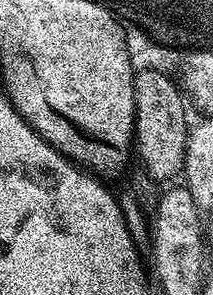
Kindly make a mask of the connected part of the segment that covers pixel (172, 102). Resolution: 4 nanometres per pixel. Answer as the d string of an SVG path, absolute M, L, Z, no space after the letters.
M156 68L140 69L133 75L135 82L136 130L134 133L134 152L142 163L143 171L147 172L153 181L168 180L171 176L179 177L184 170L187 138L190 121L184 117L184 102L177 86L171 78Z

